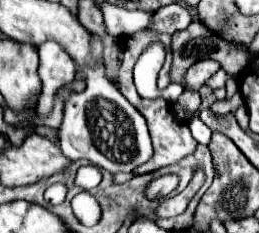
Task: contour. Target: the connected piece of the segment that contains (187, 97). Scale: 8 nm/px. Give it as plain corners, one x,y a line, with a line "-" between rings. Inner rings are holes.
185,89
183,95
179,97
179,103
181,103
183,107
189,109
189,117
187,117
187,121
189,121
189,119
193,117
193,113
199,109
199,107
197,107
199,101
201,101
201,99
199,99
199,93
197,93
197,91
189,91
189,89

